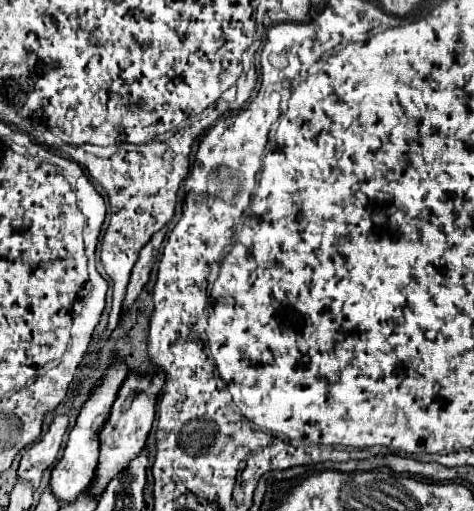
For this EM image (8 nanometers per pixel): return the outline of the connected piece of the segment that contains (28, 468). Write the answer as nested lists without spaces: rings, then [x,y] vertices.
[[[67,414],[53,416],[53,420],[47,428],[47,434],[41,438],[41,442],[37,442],[29,450],[25,450],[25,454],[19,462],[19,476],[25,480],[31,480],[35,484],[35,488],[39,486],[43,470],[49,468],[51,462],[57,458],[67,424],[69,424]]]

